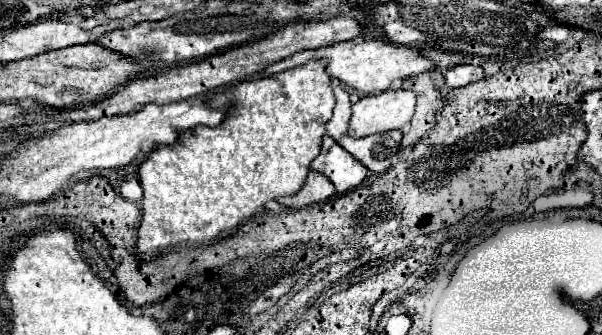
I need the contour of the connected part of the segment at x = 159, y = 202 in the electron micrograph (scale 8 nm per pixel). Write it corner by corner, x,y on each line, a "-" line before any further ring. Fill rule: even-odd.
311,60
267,78
219,88
208,100
208,105
214,109
226,108
225,120
219,126
197,126
191,132
181,132
177,144
159,144
139,164
143,216
137,250
141,254
177,246
179,242
209,242
221,232
235,230
243,220
257,214
267,200
299,192
309,174
311,160
321,150
325,124
335,108
335,94
331,88
331,76
325,72
325,60

